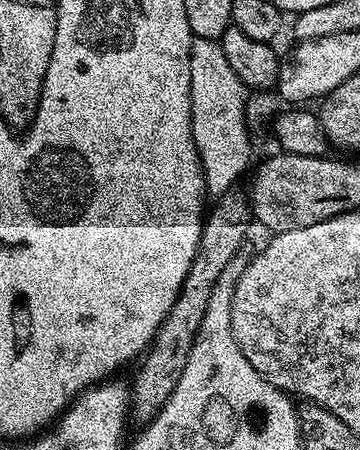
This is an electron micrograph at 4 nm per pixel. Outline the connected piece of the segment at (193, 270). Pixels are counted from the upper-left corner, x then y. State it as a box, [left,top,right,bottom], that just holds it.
[130,189,253,425]

